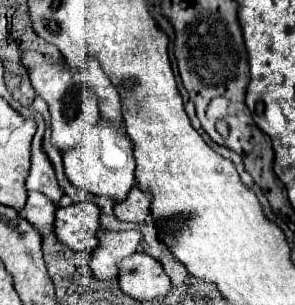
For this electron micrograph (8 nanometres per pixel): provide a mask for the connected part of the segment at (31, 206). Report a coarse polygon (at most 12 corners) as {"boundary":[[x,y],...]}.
{"boundary":[[28,192],[22,216],[34,228],[52,228],[56,206]]}

